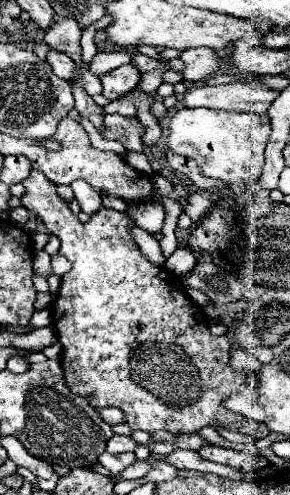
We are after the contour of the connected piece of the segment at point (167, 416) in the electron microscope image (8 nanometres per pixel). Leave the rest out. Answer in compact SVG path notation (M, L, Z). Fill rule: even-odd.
M32 171L30 177L24 181L24 187L26 187L26 195L22 197L22 205L26 205L26 209L30 211L36 211L36 215L44 221L46 229L50 233L54 233L62 245L60 245L60 253L72 263L72 269L68 273L64 273L60 277L60 289L58 289L58 295L54 299L54 307L52 307L52 325L54 325L54 331L56 331L56 337L58 341L62 343L62 367L64 367L64 379L66 379L66 385L72 393L76 395L82 395L86 397L94 407L118 407L124 411L126 415L126 423L132 427L132 429L144 429L144 431L170 431L170 433L196 433L200 431L202 427L210 425L210 427L226 427L230 431L238 431L238 433L244 433L244 435L250 435L254 439L260 439L260 437L266 437L270 431L264 427L262 429L262 423L256 423L258 427L252 427L254 421L240 415L240 413L232 413L228 411L224 405L222 405L222 399L230 393L228 389L234 387L234 371L230 367L230 343L226 337L214 337L210 333L210 323L206 323L206 315L204 311L184 293L184 285L180 281L178 275L174 275L172 271L168 271L166 267L162 265L156 265L156 263L150 263L144 255L142 255L136 241L130 237L128 233L128 225L132 223L124 213L120 211L114 211L114 209L106 209L102 207L98 213L92 215L92 219L88 223L80 223L78 217L68 209L68 203L62 201L56 193L56 185L50 183L42 173L38 171Z

